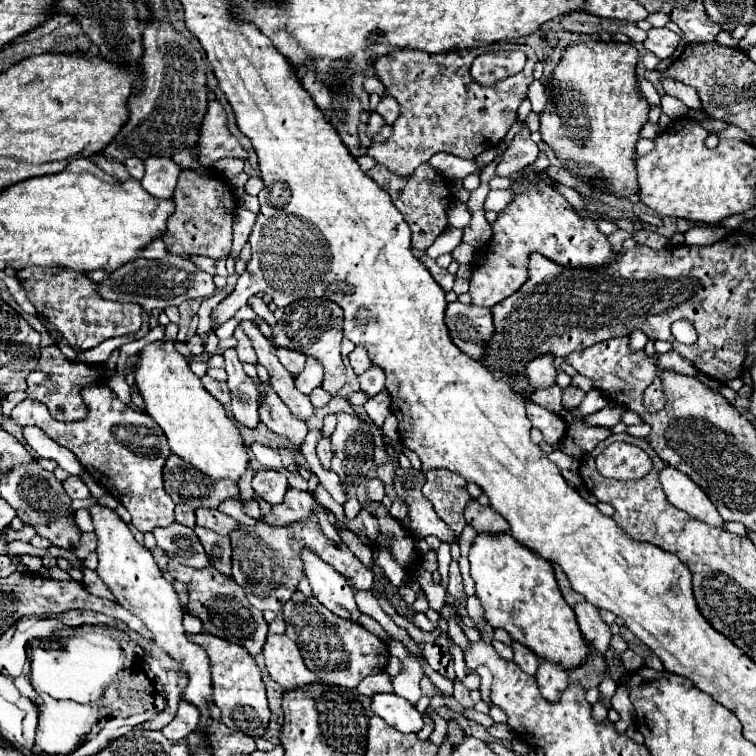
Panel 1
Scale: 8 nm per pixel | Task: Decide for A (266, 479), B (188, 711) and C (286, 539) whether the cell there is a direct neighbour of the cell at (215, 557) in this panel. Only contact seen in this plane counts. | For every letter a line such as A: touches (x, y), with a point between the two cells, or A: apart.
A: apart
B: apart
C: touches (231, 555)

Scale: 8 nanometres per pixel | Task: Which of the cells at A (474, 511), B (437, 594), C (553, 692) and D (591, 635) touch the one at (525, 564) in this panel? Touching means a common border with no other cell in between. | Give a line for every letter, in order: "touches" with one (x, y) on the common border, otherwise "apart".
A: touches (493, 534)
B: apart
C: touches (555, 663)
D: touches (580, 630)

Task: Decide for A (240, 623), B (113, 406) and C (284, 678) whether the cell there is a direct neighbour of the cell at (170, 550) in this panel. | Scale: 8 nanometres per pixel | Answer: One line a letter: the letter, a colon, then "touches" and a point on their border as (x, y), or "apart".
A: touches (188, 566)
B: touches (162, 526)
C: apart

